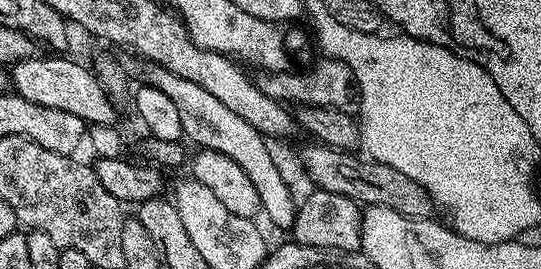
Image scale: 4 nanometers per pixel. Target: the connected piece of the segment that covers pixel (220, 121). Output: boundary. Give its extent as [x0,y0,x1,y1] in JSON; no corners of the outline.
[145,63,296,230]

